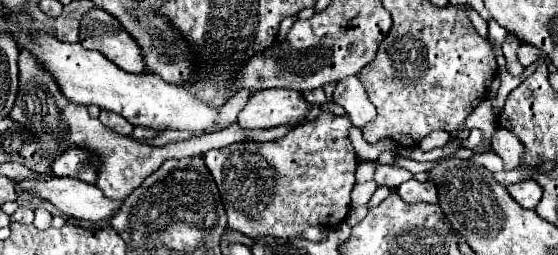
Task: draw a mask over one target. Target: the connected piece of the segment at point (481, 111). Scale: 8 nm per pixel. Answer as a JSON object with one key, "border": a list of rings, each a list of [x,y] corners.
{"border":[[[493,97],[483,99],[483,105],[477,107],[475,113],[471,113],[471,117],[469,117],[469,121],[465,123],[465,129],[461,131],[459,137],[465,139],[473,127],[481,129],[487,137],[493,135],[493,131],[495,131],[495,127],[497,127],[497,115],[493,113]]]}

